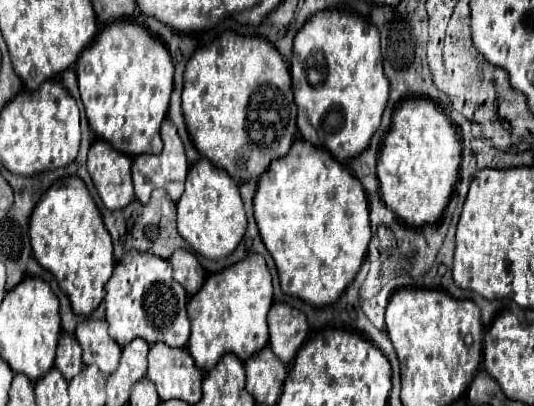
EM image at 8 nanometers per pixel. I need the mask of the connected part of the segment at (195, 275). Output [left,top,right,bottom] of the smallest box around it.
[169,249,205,295]

